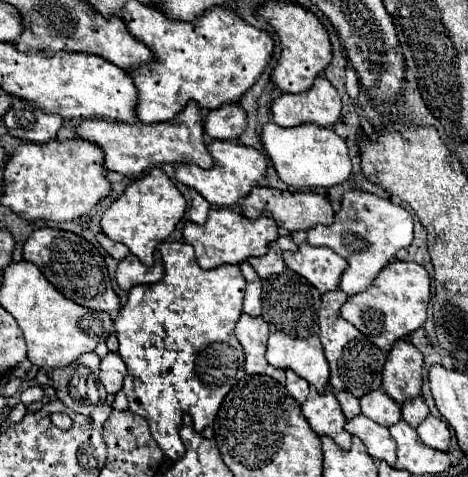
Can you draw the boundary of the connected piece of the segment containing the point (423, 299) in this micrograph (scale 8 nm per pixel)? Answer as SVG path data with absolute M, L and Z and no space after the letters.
M392 260L380 270L370 288L360 294L350 296L340 308L340 316L354 324L372 344L380 350L390 350L392 344L426 322L426 304L430 300L430 276L428 272L414 262Z

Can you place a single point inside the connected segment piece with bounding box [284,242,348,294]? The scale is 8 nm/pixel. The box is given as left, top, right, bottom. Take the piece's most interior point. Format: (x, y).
(321, 267)

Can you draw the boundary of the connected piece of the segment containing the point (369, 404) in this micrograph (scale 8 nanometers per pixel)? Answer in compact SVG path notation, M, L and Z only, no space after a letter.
M382 390L376 392L368 392L364 398L360 398L360 408L362 414L368 416L370 420L390 428L392 424L396 424L402 418L402 410L396 402L392 402L392 398L388 398L388 394L384 394Z

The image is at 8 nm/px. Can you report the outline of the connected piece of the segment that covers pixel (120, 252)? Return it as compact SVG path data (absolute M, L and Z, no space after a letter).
M102 232L96 234L96 240L98 244L108 252L108 256L112 256L114 260L122 260L130 250L124 246L124 244L118 244L118 242L112 242L108 236L104 236Z

